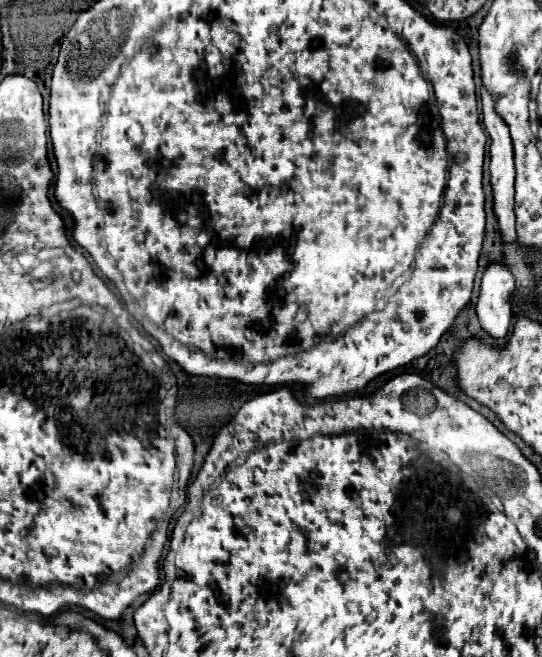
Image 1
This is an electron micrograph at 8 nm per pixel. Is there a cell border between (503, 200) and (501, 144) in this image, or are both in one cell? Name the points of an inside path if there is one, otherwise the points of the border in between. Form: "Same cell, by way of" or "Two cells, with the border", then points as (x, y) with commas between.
Same cell, by way of (507, 171)

